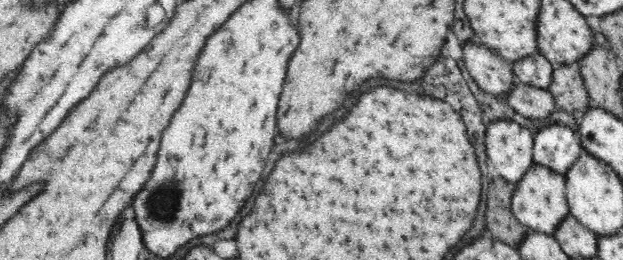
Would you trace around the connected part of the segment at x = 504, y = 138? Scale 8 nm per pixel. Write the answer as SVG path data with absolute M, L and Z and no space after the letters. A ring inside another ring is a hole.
M506 118L491 121L485 129L485 153L495 165L495 171L508 182L517 183L525 175L527 169L534 165L531 157L533 151L534 132L528 127L517 124Z

